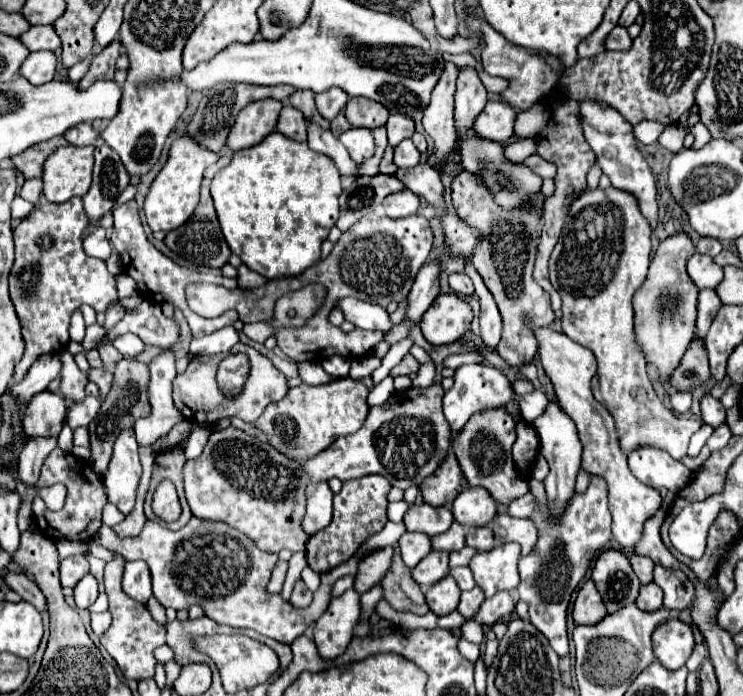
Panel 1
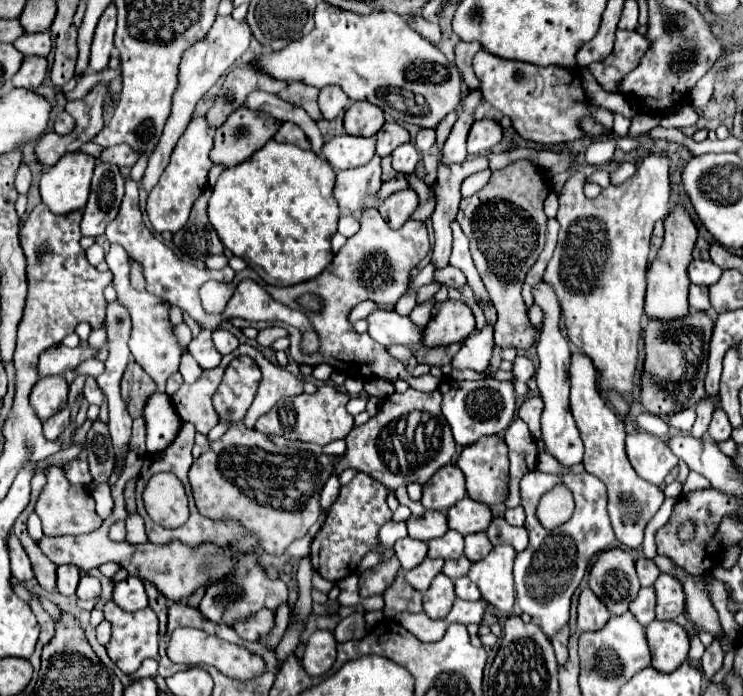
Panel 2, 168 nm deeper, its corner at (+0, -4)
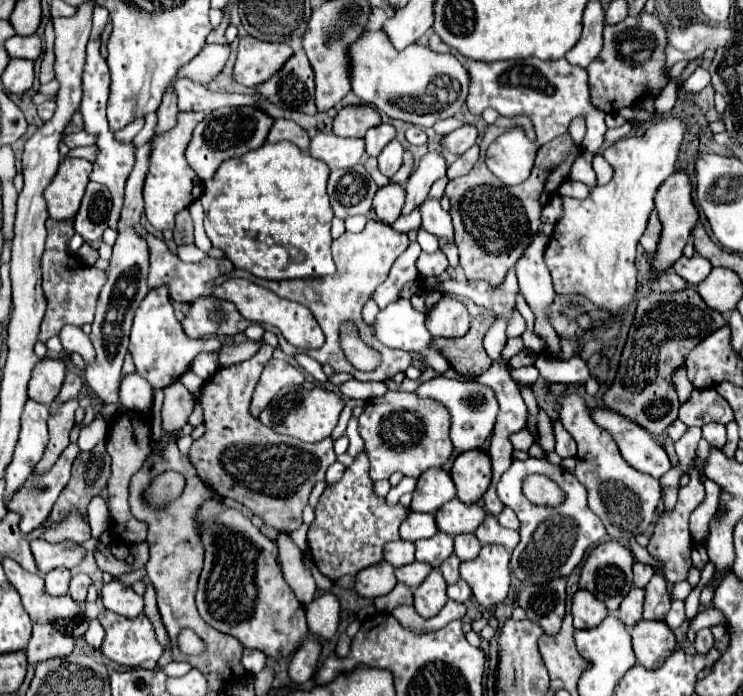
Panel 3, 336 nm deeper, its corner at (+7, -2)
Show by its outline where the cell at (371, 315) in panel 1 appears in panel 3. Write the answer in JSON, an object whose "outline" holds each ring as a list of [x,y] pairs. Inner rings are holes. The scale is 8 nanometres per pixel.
{"outline":[[[396,300],[378,312],[372,328],[378,342],[390,348],[416,350],[426,358],[426,364],[436,372],[450,368],[446,358],[430,348],[432,336],[424,324],[426,314],[416,312],[408,300]]]}

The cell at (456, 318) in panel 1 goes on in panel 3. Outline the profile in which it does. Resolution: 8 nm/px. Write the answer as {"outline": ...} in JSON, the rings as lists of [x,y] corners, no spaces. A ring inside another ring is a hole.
{"outline":[[[450,296],[442,300],[426,314],[426,326],[434,338],[452,338],[468,332],[470,316],[466,306]]]}

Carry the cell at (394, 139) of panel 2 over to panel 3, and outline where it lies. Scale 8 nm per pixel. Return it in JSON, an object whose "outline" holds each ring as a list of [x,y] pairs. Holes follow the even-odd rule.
{"outline":[[[380,124],[376,128],[370,128],[364,136],[366,140],[366,154],[368,156],[378,156],[382,148],[396,138],[396,128],[392,124]]]}

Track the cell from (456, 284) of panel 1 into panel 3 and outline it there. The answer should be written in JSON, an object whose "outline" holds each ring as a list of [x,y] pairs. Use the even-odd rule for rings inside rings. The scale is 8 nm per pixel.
{"outline":[[[440,250],[434,252],[434,254],[422,252],[416,264],[418,264],[418,272],[422,276],[440,276],[442,272],[448,270],[448,260]]]}

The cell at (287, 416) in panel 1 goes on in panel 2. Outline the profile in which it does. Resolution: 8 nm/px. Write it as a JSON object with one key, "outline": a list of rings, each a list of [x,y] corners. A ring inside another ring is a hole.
{"outline":[[[323,384],[315,394],[299,394],[293,398],[279,400],[267,414],[263,414],[255,428],[265,434],[275,434],[291,440],[311,442],[317,446],[325,446],[333,440],[345,438],[353,428],[353,416],[345,410],[345,404],[349,402],[349,396],[345,392],[339,392],[337,388]]]}

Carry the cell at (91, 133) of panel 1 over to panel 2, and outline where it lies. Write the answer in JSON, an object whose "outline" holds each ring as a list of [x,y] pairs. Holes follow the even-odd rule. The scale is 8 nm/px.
{"outline":[[[63,110],[63,112],[59,112],[59,114],[57,114],[57,118],[55,118],[55,122],[53,122],[53,130],[55,130],[57,134],[69,134],[73,128],[75,128],[73,118],[71,118],[65,110]]]}

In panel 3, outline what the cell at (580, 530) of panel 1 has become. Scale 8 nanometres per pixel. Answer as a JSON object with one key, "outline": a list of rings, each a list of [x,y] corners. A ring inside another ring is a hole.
{"outline":[[[514,460],[510,470],[498,482],[498,496],[516,512],[520,520],[520,544],[514,548],[510,558],[510,570],[518,580],[528,580],[530,584],[546,584],[554,578],[566,578],[582,562],[586,550],[606,536],[602,520],[588,508],[588,494],[582,482],[578,482],[572,472],[566,472],[560,466],[550,464],[548,460]],[[530,474],[544,474],[550,480],[558,482],[558,486],[562,486],[562,490],[566,492],[566,502],[554,508],[534,506],[522,494],[522,482]]]}

